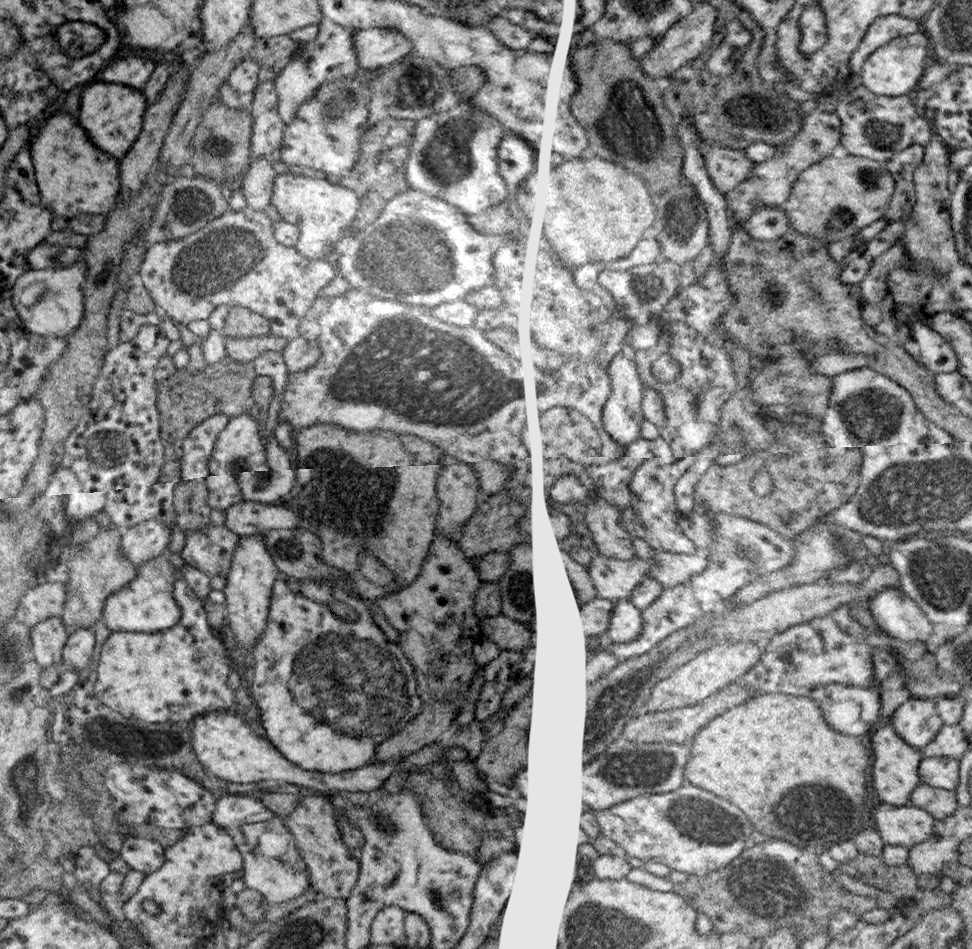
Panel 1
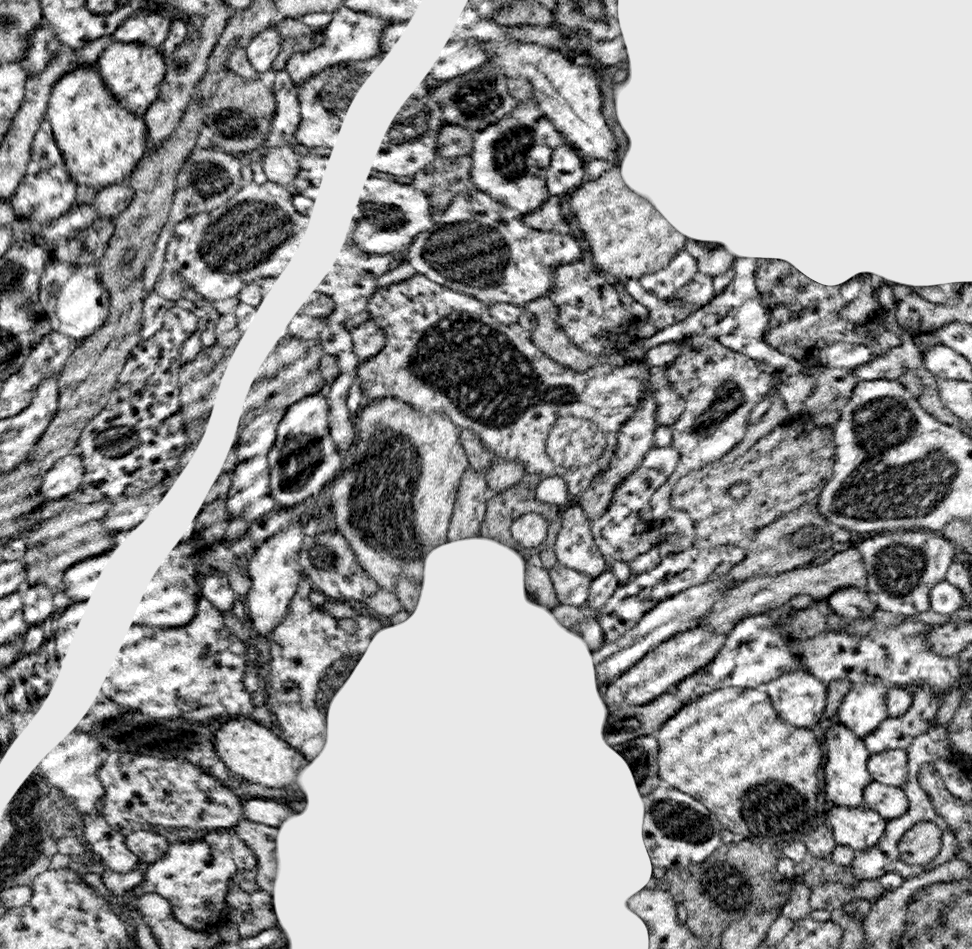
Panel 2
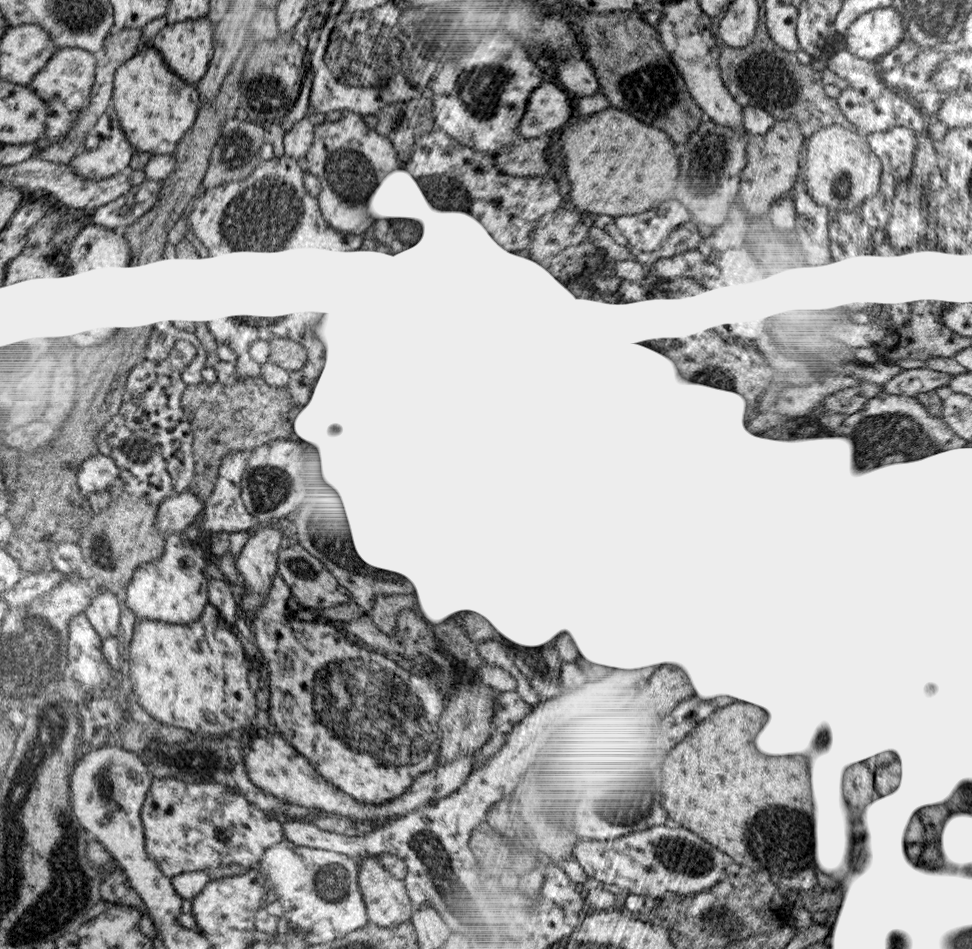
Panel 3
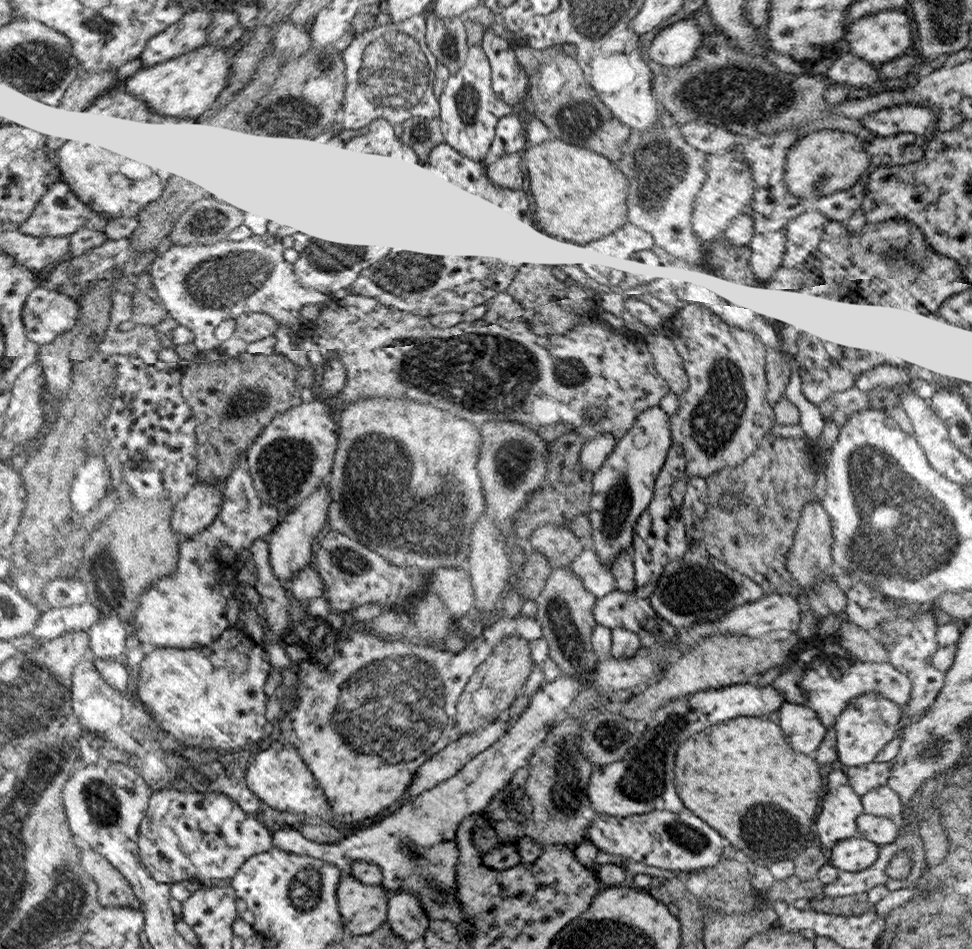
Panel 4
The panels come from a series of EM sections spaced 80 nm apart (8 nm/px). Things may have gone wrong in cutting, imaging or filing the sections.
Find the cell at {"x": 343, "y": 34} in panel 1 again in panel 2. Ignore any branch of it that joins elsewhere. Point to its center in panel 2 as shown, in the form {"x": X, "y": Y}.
{"x": 353, "y": 37}

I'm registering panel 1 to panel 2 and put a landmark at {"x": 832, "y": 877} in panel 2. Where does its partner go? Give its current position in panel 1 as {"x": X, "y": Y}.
{"x": 884, "y": 876}

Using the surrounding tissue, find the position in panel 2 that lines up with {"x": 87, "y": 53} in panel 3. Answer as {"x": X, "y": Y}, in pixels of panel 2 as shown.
{"x": 17, "y": 65}

